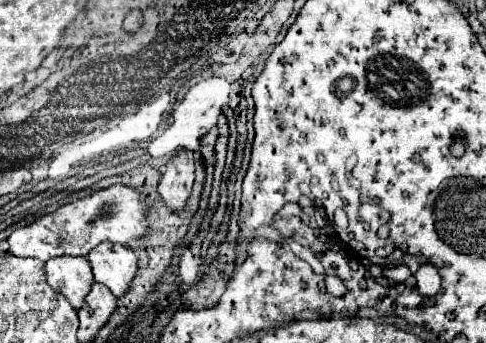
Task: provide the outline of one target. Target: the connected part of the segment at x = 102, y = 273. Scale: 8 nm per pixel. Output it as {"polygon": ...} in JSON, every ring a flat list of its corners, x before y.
{"polygon":[[100,243,96,251,90,251,88,261,96,283,106,285,116,297,124,297,130,291,138,271,136,253,130,247]]}

